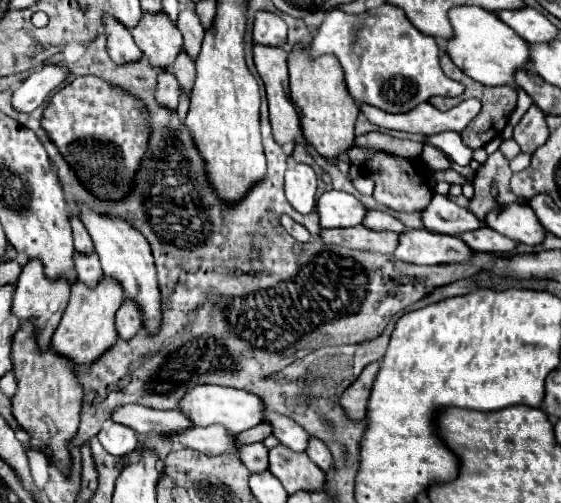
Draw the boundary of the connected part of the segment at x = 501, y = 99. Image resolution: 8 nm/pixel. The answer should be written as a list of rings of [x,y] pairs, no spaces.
[[[441,54],[441,68],[443,68],[443,72],[445,72],[449,78],[453,78],[453,80],[465,84],[465,92],[463,92],[463,96],[459,96],[459,98],[433,98],[433,100],[429,100],[435,108],[439,108],[439,110],[449,110],[449,108],[457,106],[459,102],[463,102],[463,100],[467,100],[467,98],[477,98],[477,100],[481,102],[481,112],[473,118],[473,122],[471,122],[471,124],[465,128],[465,132],[461,134],[463,142],[465,142],[467,146],[471,146],[471,148],[483,148],[489,140],[493,140],[495,136],[501,136],[503,128],[507,126],[507,120],[509,120],[511,112],[513,112],[515,106],[517,106],[517,92],[515,92],[513,88],[509,88],[509,86],[497,86],[497,88],[485,86],[485,84],[481,84],[481,82],[477,82],[477,80],[465,76],[465,74],[451,62],[449,54]]]

